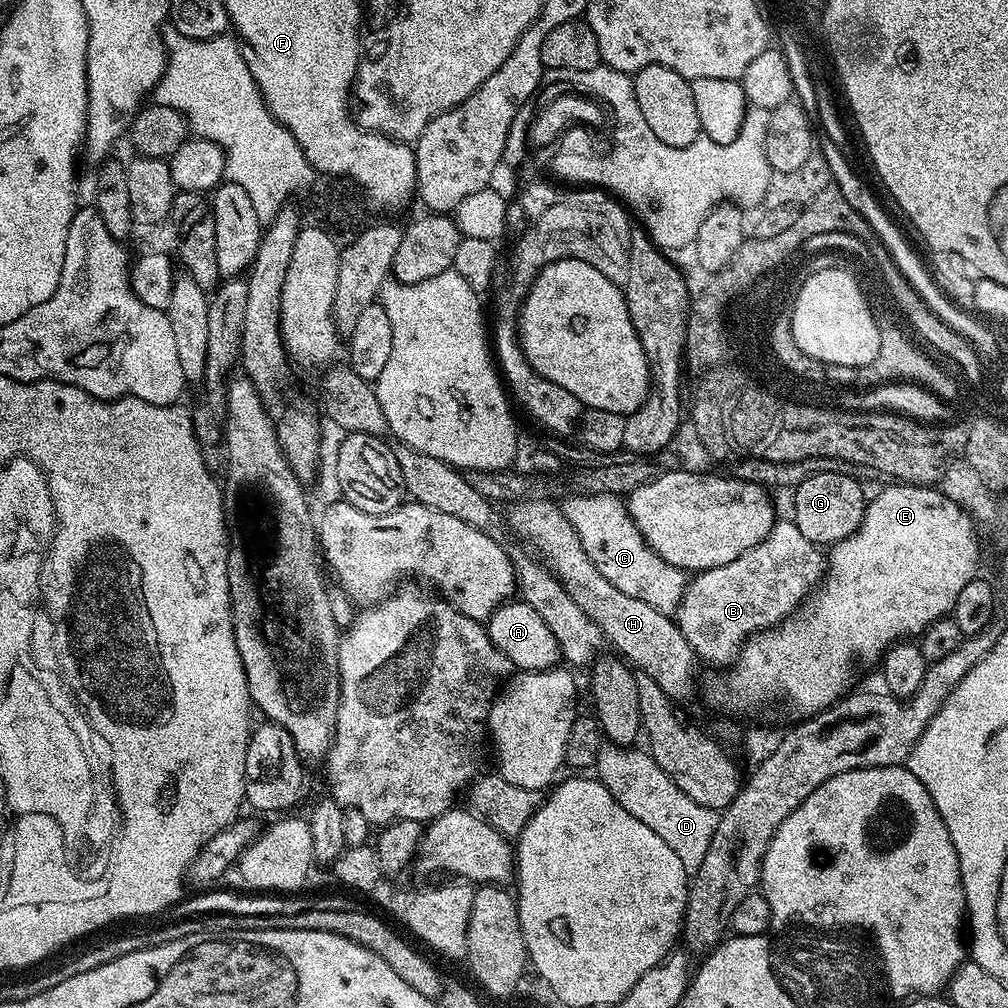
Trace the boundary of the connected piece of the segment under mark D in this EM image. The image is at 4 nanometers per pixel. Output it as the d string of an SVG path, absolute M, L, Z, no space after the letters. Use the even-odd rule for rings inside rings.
M604 743L599 750L594 769L597 779L603 782L620 805L634 818L650 827L658 838L666 842L670 850L677 854L690 874L702 864L712 835L716 830L719 813L699 806L692 798L678 790L678 786L645 749L629 748L623 745Z

